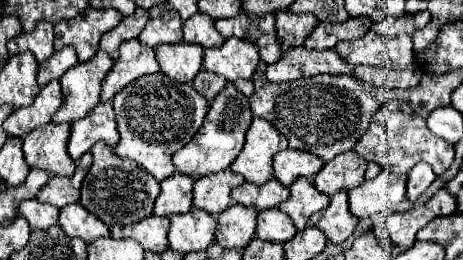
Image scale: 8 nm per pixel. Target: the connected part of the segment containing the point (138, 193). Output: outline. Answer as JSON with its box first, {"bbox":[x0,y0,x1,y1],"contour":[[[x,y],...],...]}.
{"bbox":[80,142,160,228],"contour":[[[98,142],[92,148],[92,156],[94,164],[82,182],[80,204],[96,218],[100,218],[108,228],[114,224],[130,226],[150,216],[154,200],[160,192],[158,180],[150,172],[144,172],[144,168],[140,168],[134,160],[116,156],[114,150],[104,142]]]}

